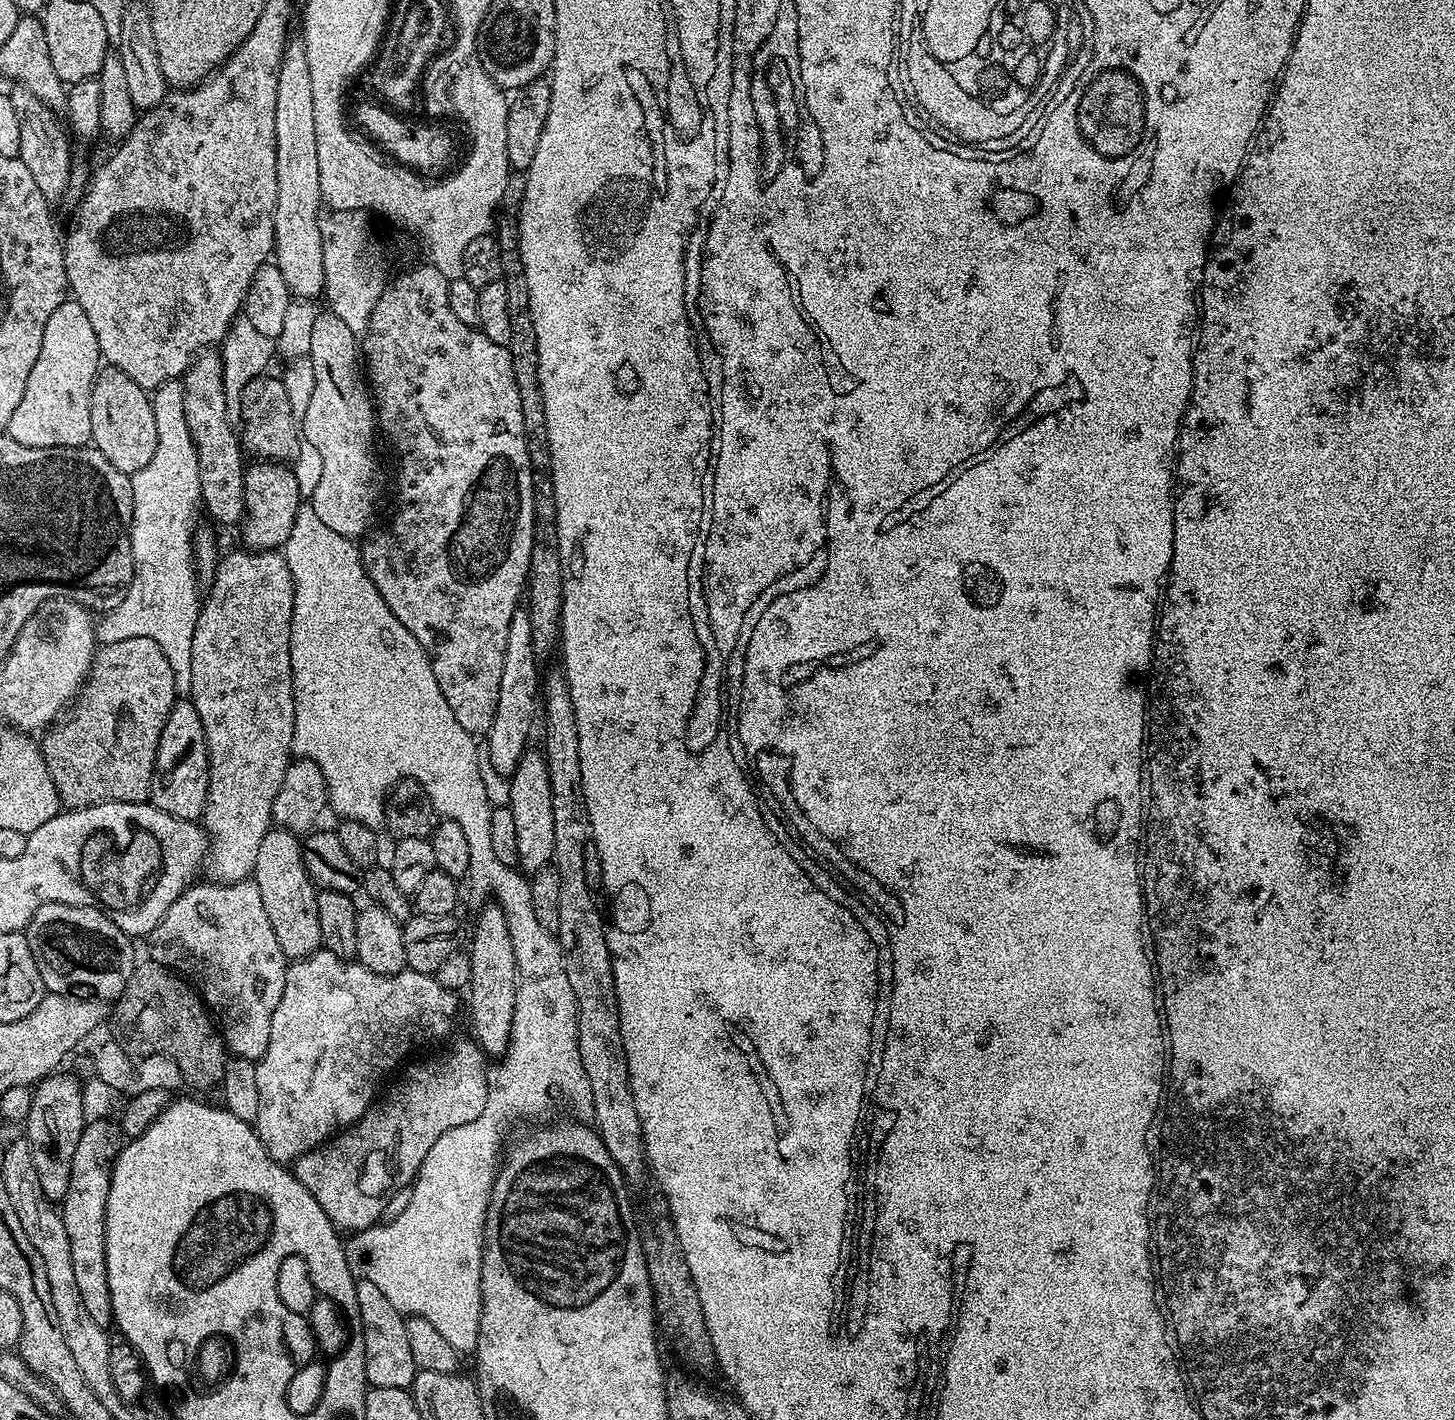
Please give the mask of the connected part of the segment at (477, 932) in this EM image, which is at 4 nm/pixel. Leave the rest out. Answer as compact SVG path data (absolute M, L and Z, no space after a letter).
M498 906L484 908L480 917L476 920L476 929L472 932L472 948L467 949L470 958L470 982L466 989L466 1012L472 1015L472 1032L477 1044L480 1045L485 1057L500 1058L508 1048L512 1037L512 1023L514 1022L514 1002L516 1001L516 959L514 958L514 946L510 942L510 930L506 926L506 918Z

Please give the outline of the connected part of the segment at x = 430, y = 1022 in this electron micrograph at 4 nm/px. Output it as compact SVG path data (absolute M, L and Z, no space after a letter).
M323 950L314 951L309 956L293 959L288 966L286 986L282 990L282 1002L278 1002L278 1010L274 1010L274 1014L270 1018L270 1042L266 1046L266 1054L260 1057L256 1064L258 1118L254 1122L254 1127L262 1146L266 1146L270 1158L274 1158L279 1164L291 1165L301 1156L305 1156L311 1148L320 1147L325 1140L331 1140L336 1133L352 1127L357 1120L361 1120L364 1113L372 1107L377 1099L378 1093L381 1091L380 1083L396 1067L399 1069L409 1059L407 1056L415 1048L420 1048L423 1044L432 1044L435 1040L442 1039L443 1036L449 1035L448 1037L451 1037L453 1035L453 1033L451 1034L452 1023L456 1020L456 1011L459 1008L461 1011L462 1008L461 1001L459 1004L456 999L458 999L457 993L446 990L446 986L439 984L435 975L426 972L405 970L393 976L383 976L382 974L374 974L374 970L366 970L366 966L362 966L355 959L343 960L338 958L338 954L330 954Z

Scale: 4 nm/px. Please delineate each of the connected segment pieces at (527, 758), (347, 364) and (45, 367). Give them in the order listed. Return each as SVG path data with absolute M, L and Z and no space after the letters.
M543 751L524 752L507 784L506 804L514 814L514 827L518 833L519 867L525 873L531 874L549 867L554 854L554 798L550 790L550 774L546 770Z
M321 311L314 321L306 359L314 370L314 395L302 417L302 436L322 454L323 463L322 478L311 494L310 503L317 519L330 526L334 534L363 537L373 527L372 515L380 496L380 464L372 449L372 431L377 431L378 416L362 371L358 338L350 334L342 318Z
M65 299L64 303L58 306L58 310L54 310L54 314L50 314L50 322L46 322L46 330L42 330L42 350L38 350L38 358L34 361L34 370L30 370L30 378L26 378L26 394L22 394L22 402L18 402L18 410L14 410L14 414L10 414L7 435L12 436L14 442L22 442L22 446L38 446L39 448L85 447L92 439L90 394L92 393L92 384L96 381L96 373L100 371L101 367L102 357L98 346L98 338L94 338L94 326L90 326L90 318L86 318L86 310L82 310L82 306L76 299Z

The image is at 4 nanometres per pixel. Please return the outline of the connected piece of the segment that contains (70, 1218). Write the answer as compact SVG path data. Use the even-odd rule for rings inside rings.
M115 1119L87 1121L82 1138L78 1138L78 1150L74 1150L74 1166L70 1166L70 1190L66 1190L66 1198L59 1205L60 1217L70 1238L70 1255L74 1261L74 1274L82 1303L94 1317L94 1322L105 1329L113 1323L104 1249L106 1198L110 1194L112 1165L121 1147L122 1133Z

